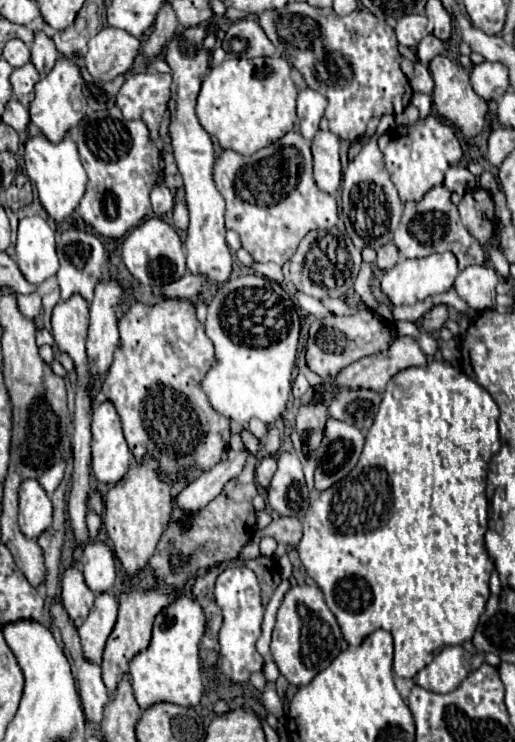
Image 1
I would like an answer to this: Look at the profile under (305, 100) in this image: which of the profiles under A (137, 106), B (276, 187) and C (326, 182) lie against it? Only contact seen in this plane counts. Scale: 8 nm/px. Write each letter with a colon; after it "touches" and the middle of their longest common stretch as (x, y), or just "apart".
A: apart
B: touches (303, 135)
C: touches (315, 133)

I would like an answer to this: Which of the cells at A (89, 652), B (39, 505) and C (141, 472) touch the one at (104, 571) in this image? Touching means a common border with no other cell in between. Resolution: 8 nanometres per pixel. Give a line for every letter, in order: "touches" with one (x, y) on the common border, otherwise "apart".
A: touches (104, 591)
B: apart
C: touches (112, 551)

